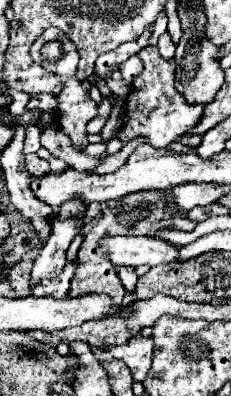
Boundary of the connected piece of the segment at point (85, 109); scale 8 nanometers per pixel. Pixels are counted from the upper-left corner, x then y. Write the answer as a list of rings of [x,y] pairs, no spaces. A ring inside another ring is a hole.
[[[59,36],[59,40],[62,42],[63,50],[66,54],[57,62],[52,65],[55,69],[52,69],[57,76],[60,76],[62,80],[62,90],[60,94],[56,96],[58,98],[58,106],[56,106],[56,112],[54,112],[54,118],[56,118],[56,124],[58,128],[70,138],[70,142],[84,150],[88,146],[88,132],[86,132],[86,124],[88,120],[92,120],[96,116],[96,102],[90,98],[88,90],[84,88],[84,84],[76,78],[76,64],[78,64],[78,50],[74,46],[74,42],[68,38],[68,36]]]

